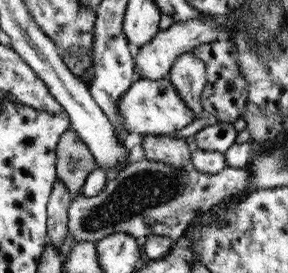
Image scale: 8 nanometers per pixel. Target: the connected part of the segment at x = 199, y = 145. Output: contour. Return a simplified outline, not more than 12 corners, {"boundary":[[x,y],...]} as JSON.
{"boundary":[[232,124],[203,127],[192,148],[226,153],[238,132]]}

